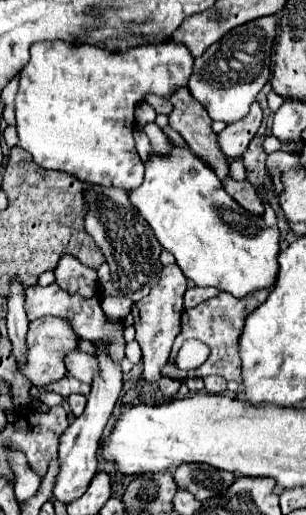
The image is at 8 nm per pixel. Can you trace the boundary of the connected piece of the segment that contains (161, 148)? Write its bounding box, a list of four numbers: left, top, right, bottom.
[145,123,173,157]

